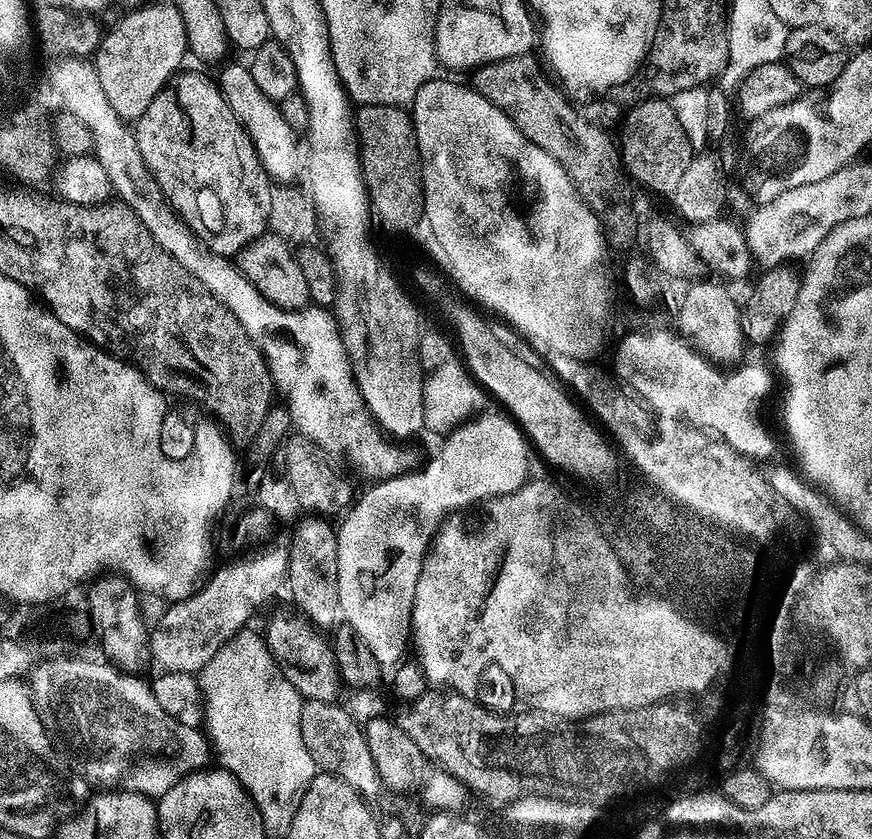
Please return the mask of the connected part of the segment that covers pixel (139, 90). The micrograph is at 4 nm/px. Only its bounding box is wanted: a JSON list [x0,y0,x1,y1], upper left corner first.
[94,3,188,122]

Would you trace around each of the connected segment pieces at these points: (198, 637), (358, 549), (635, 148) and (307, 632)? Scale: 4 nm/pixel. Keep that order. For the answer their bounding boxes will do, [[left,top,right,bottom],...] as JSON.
[[148,552,288,673],[336,415,532,669],[618,98,694,194],[264,617,341,703]]

